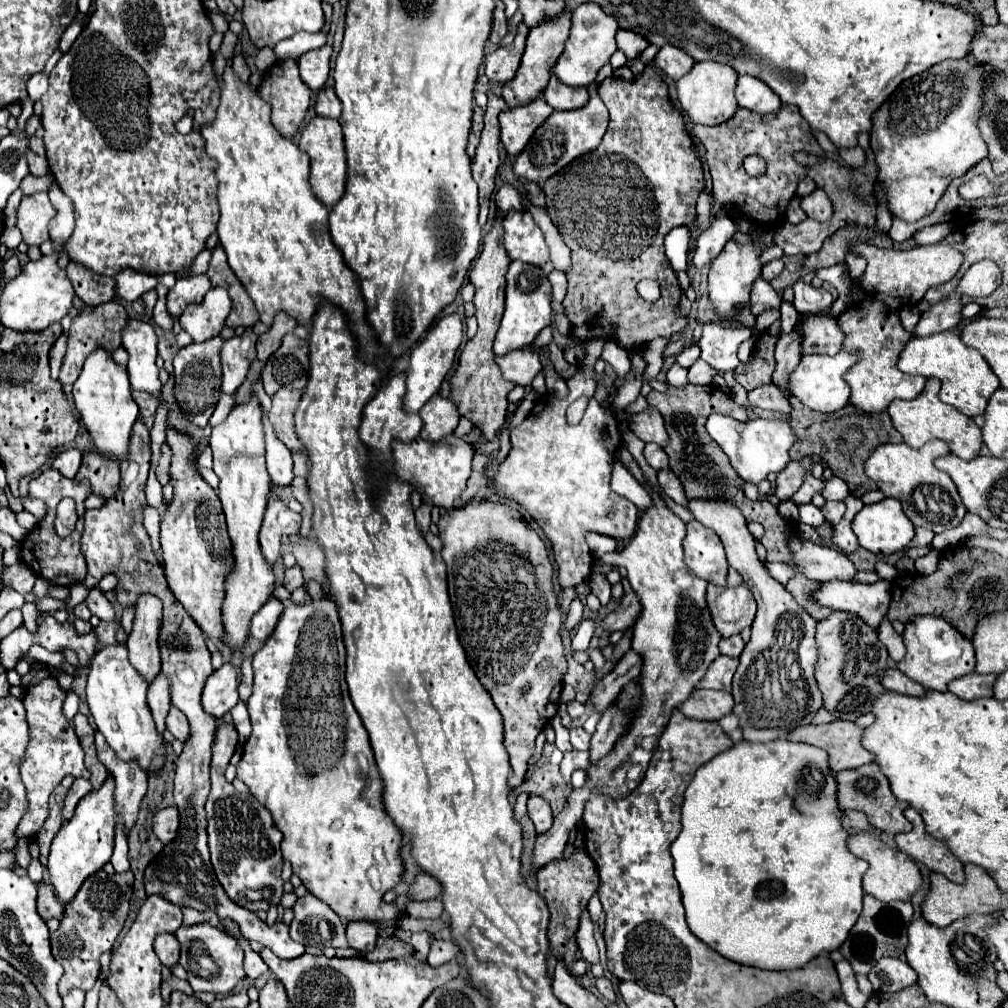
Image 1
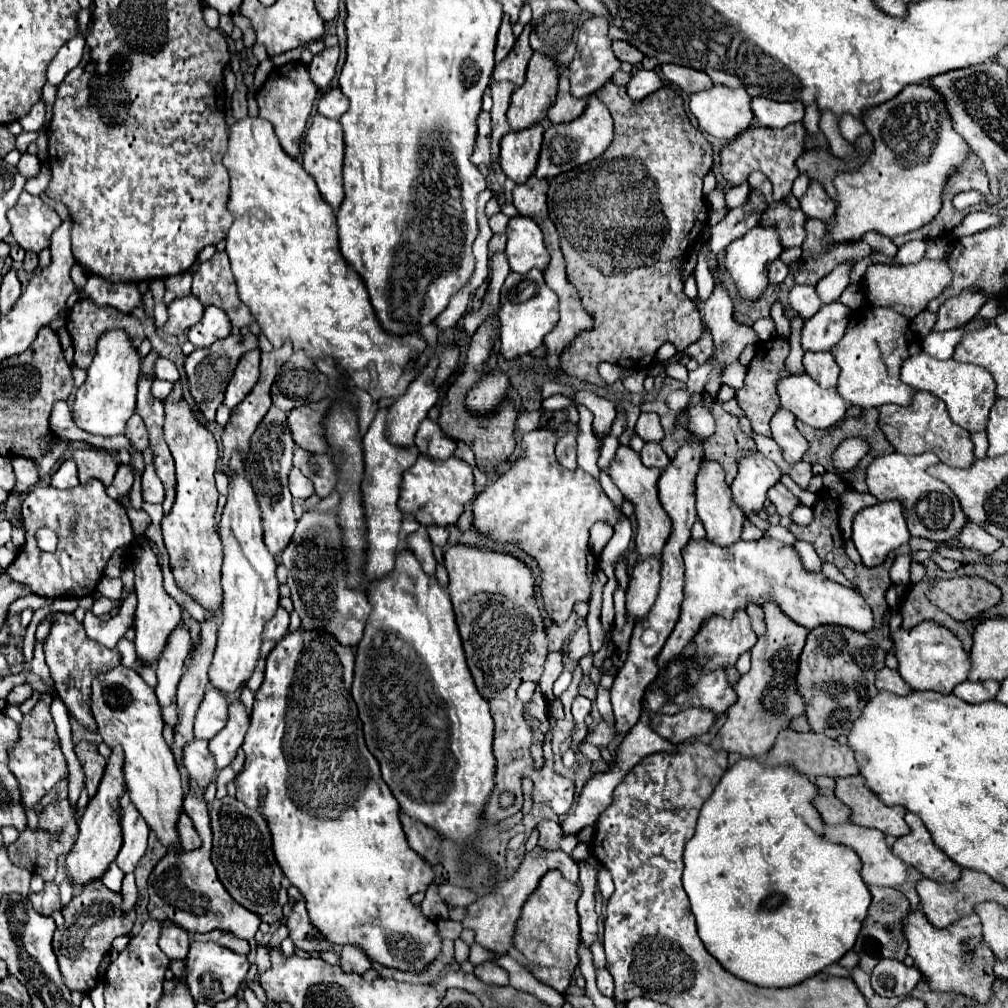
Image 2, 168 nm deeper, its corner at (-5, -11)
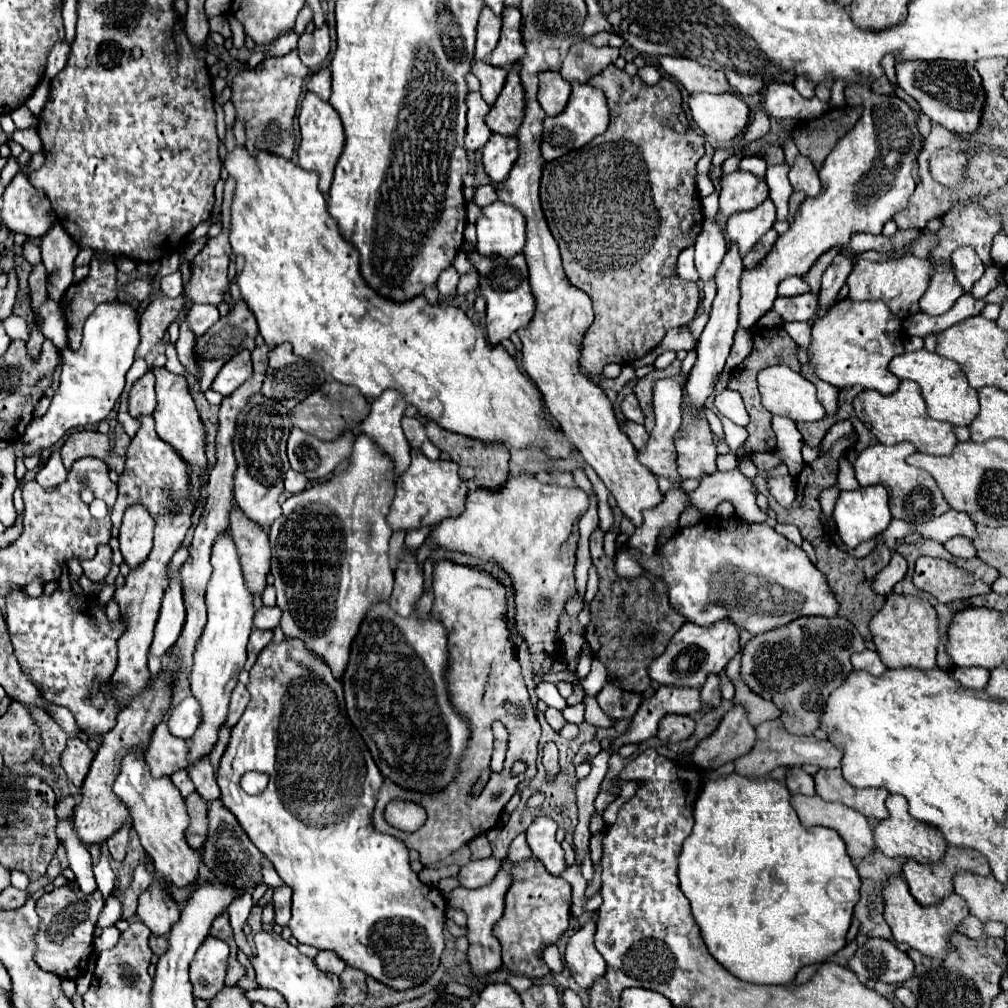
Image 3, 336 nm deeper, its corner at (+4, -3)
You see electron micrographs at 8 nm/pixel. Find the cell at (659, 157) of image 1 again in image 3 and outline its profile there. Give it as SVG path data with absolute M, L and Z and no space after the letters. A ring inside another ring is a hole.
M614 64L604 68L600 74L596 74L588 84L600 88L604 94L606 94L606 100L608 100L608 106L610 106L610 126L608 130L602 134L602 136L596 136L590 144L586 144L584 148L580 150L572 150L568 154L564 154L562 158L558 160L552 160L544 166L544 174L542 174L542 186L540 186L540 200L542 200L542 210L546 214L546 220L548 220L548 226L550 226L550 232L552 236L556 238L558 246L560 246L560 252L562 252L562 262L564 262L564 272L568 276L568 280L584 290L590 300L592 300L592 306L594 306L594 322L592 326L588 328L586 336L584 336L584 344L582 344L582 356L580 356L580 368L586 372L586 374L602 374L602 368L604 364L608 362L616 362L620 366L630 366L632 362L644 358L650 350L654 350L656 346L660 346L664 334L672 328L672 326L684 326L684 324L690 324L692 318L696 316L696 310L698 310L698 302L700 302L700 292L698 292L698 286L696 282L690 282L690 280L682 280L676 272L676 258L678 254L684 250L684 248L690 248L694 246L696 242L696 236L700 234L700 226L702 226L702 202L700 202L700 196L696 194L696 176L698 176L698 170L696 170L696 162L704 156L704 138L684 126L680 126L680 132L674 130L676 126L676 120L678 118L678 112L680 112L680 90L678 86L668 80L668 78L662 78L658 84L654 86L648 86L644 84L638 76L628 76L624 70L618 70Z

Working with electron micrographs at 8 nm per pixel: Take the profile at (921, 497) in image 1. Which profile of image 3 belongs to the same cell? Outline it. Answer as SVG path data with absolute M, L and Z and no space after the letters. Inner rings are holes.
M908 442L884 446L876 444L866 448L854 462L854 476L860 482L860 486L870 486L870 484L884 484L890 494L890 512L898 520L922 524L928 522L930 518L936 518L944 514L950 506L944 502L944 496L940 494L934 478L920 468L912 468L906 464L906 456L914 454L916 448Z

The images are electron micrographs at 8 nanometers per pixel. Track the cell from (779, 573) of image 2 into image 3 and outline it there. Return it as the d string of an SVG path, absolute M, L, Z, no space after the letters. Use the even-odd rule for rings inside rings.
M708 516L694 526L678 530L666 544L658 546L654 556L646 558L636 550L632 550L630 556L644 566L644 570L666 584L670 604L696 626L710 626L728 618L740 630L746 628L752 636L756 636L776 626L784 626L800 616L836 616L836 598L828 594L824 576L816 570L800 546L788 542L768 524L752 524L736 516L728 520L720 516Z

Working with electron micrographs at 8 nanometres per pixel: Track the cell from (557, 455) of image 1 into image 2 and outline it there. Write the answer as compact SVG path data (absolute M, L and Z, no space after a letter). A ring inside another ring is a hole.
M565 420L557 430L537 428L523 436L525 454L517 458L507 472L473 500L473 526L501 542L521 542L541 568L541 596L553 622L565 622L577 600L589 600L591 584L597 570L595 558L587 544L589 528L595 522L615 526L621 510L603 492L597 478L585 470L565 470L555 458L557 440L567 434L571 422Z

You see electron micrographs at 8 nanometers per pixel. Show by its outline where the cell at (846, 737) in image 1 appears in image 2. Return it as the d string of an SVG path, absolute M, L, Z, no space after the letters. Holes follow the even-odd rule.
M783 730L779 734L775 746L767 754L765 764L793 764L797 770L801 770L801 774L807 774L809 778L817 778L817 776L839 778L839 776L859 774L859 766L857 766L853 750L849 746L839 744L835 738L817 734L817 732L803 734L803 732L795 732L795 730Z

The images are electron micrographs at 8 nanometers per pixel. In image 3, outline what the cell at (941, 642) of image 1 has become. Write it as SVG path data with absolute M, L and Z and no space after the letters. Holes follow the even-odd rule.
M888 594L884 606L872 616L870 622L872 642L880 660L888 668L914 666L920 670L936 668L936 644L938 644L938 618L932 604L920 596Z

